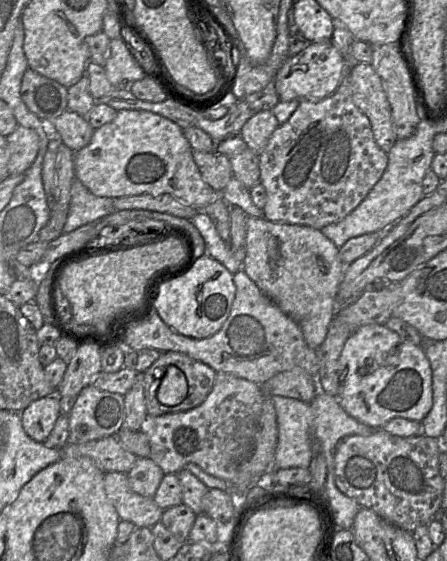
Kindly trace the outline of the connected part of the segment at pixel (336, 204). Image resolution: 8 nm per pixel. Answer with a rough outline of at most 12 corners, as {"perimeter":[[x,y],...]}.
{"perimeter":[[351,96],[300,101],[258,156],[263,218],[315,229],[350,214],[388,155]]}

